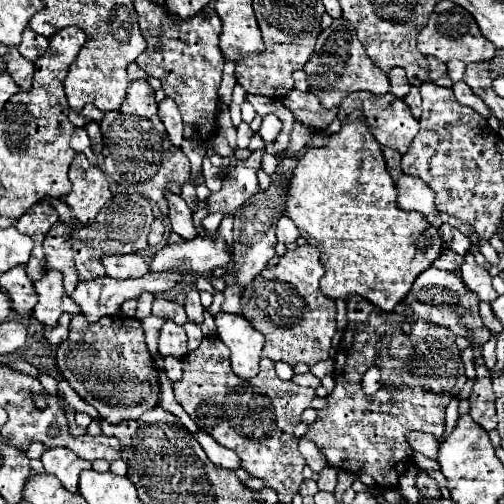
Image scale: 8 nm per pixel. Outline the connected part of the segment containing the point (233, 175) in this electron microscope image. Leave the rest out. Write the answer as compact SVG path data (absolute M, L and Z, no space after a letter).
M261 151L251 153L249 159L237 161L237 165L223 177L223 187L207 197L209 213L235 215L237 209L259 191L257 169L261 167Z

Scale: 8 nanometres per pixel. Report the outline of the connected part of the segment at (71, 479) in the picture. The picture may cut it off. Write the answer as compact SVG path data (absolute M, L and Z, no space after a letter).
M53 447L47 449L41 457L43 465L45 465L45 473L55 475L63 487L71 493L77 491L77 481L79 481L79 473L83 469L91 469L91 463L77 457L71 449L67 447Z

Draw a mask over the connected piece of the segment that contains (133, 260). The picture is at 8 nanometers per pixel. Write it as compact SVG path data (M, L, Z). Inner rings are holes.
M137 253L103 257L103 267L107 275L113 279L135 279L135 277L143 277L149 271L147 261Z

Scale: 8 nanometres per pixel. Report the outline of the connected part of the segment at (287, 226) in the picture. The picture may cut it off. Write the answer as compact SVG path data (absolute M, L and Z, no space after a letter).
M281 217L277 223L277 239L281 243L295 243L299 239L299 229L289 217Z

